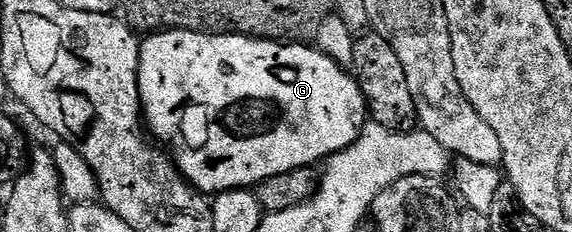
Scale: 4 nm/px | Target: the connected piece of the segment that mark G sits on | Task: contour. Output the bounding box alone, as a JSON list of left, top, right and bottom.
[139,33,368,195]

